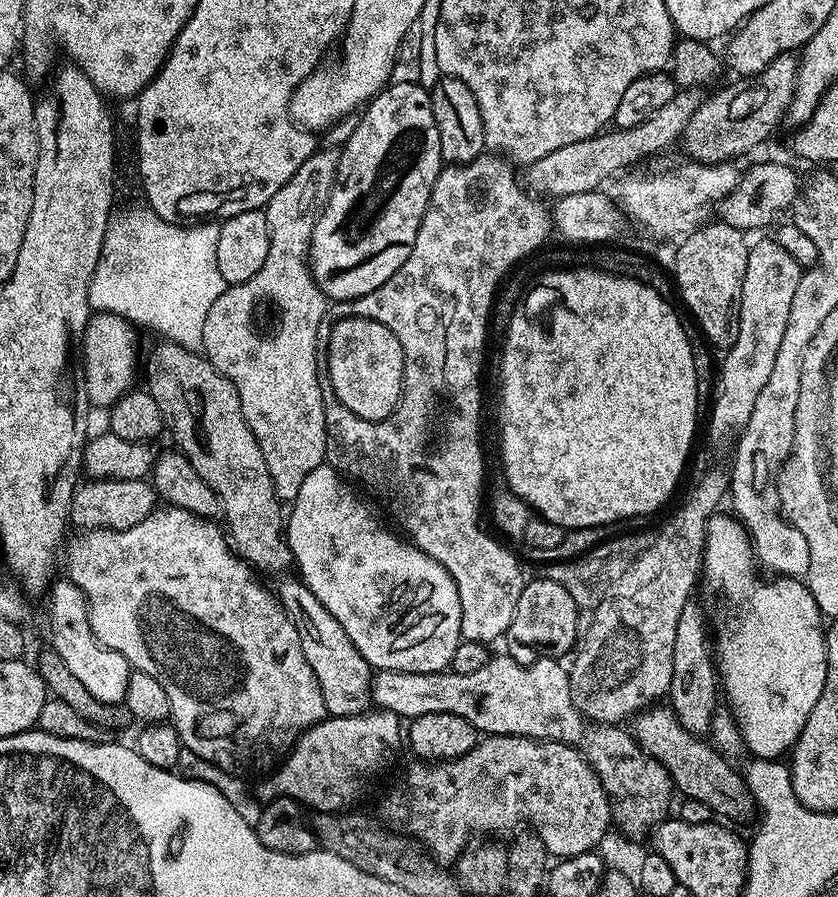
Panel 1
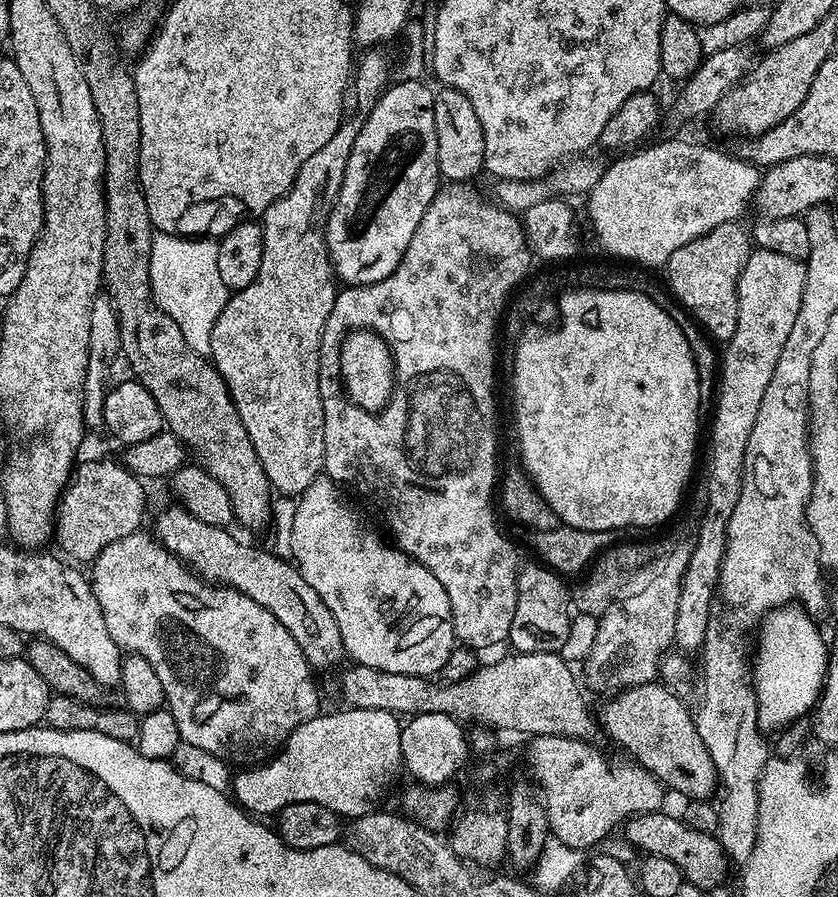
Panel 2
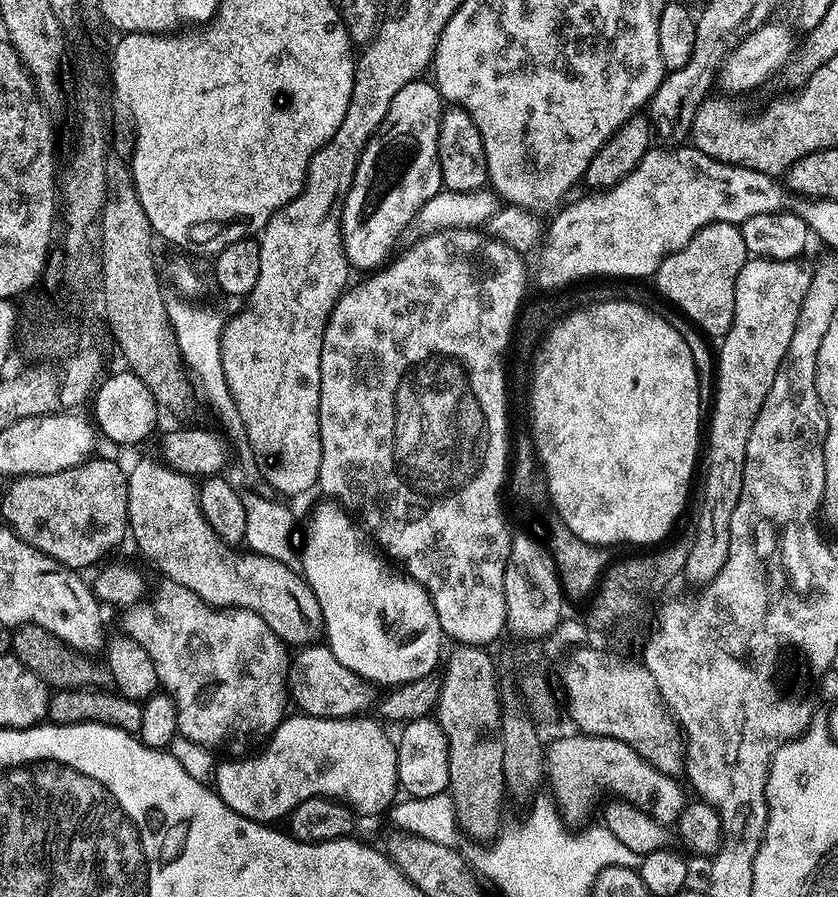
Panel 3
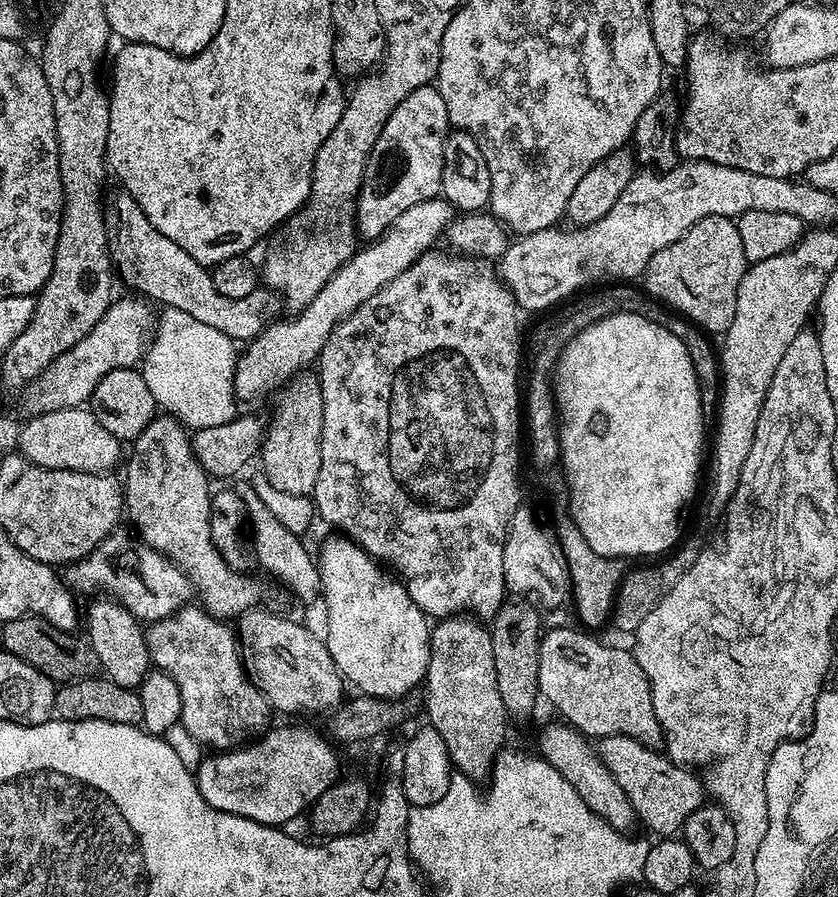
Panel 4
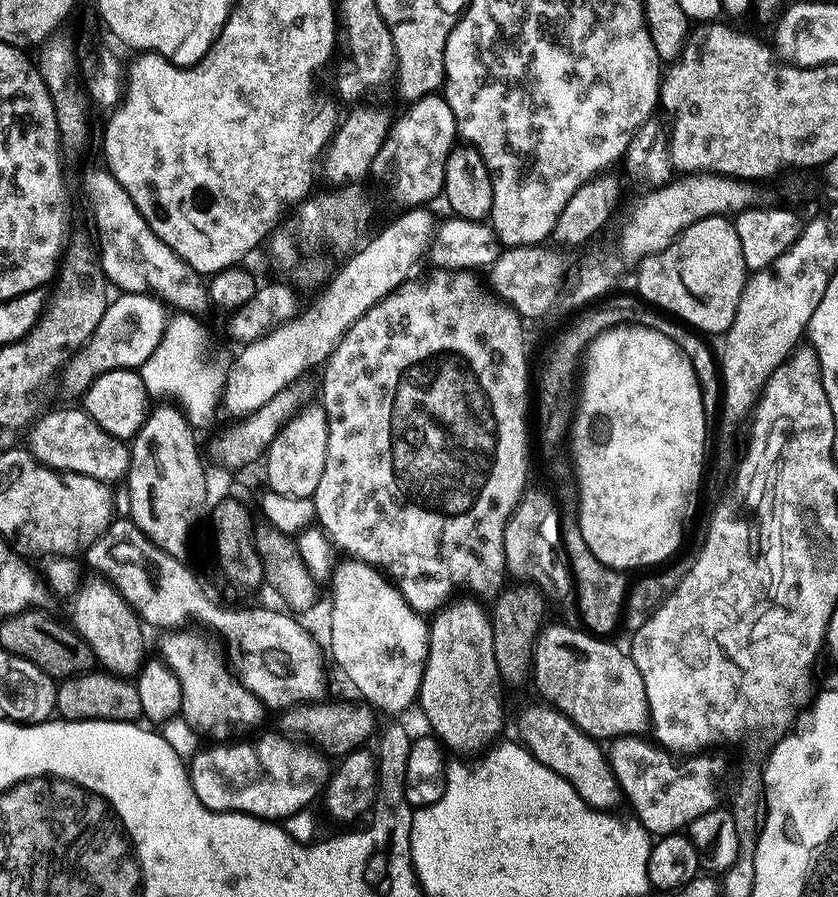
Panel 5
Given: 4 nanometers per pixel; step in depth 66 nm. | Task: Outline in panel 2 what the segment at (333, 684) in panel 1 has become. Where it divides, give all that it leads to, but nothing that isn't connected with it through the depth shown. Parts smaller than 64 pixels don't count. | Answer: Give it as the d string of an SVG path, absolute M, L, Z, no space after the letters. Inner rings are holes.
M175 507L164 508L156 516L154 535L167 552L175 554L201 580L236 588L240 593L254 599L254 602L258 602L260 606L264 606L266 610L270 610L301 647L302 654L306 656L308 664L313 669L328 668L332 664L338 663L341 657L345 657L346 653L341 631L338 629L338 622L330 613L329 607L322 602L322 598L318 597L314 588L310 586L306 578L302 577L300 569L296 567L295 563L289 562L287 559L284 561L282 557L275 556L274 553L267 552L264 548L255 548L252 544L243 544L242 541L235 540L231 536L231 531L228 528L215 528L206 522L202 522L194 514L190 514L184 507Z

